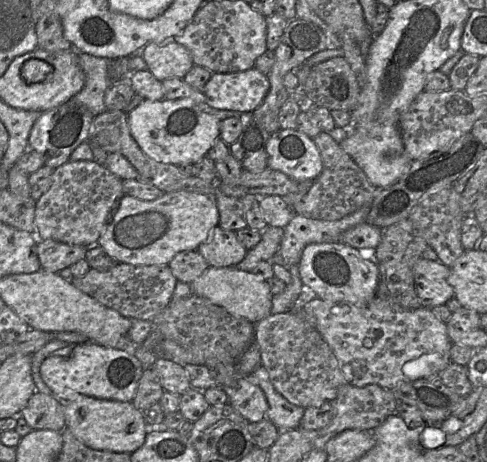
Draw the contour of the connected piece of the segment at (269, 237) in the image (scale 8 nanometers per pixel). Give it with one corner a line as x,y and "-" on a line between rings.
267,226
262,231
259,243
247,251
244,259
235,267
251,272
260,261
270,261
280,247
284,236
284,228

